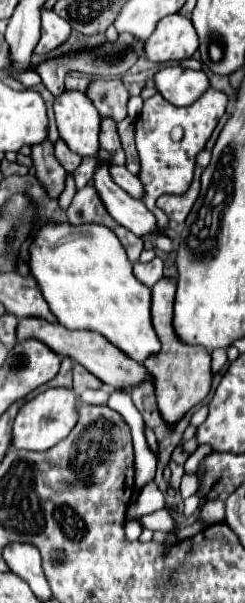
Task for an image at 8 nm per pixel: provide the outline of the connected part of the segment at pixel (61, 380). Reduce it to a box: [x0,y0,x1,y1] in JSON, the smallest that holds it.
[45,360,71,388]

